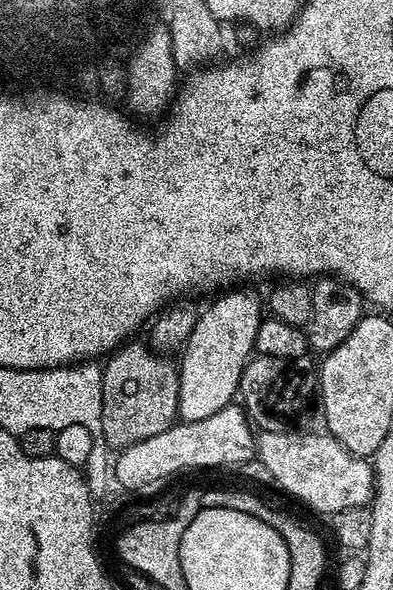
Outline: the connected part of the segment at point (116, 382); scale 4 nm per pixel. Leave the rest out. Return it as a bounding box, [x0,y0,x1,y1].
[102,343,178,450]

